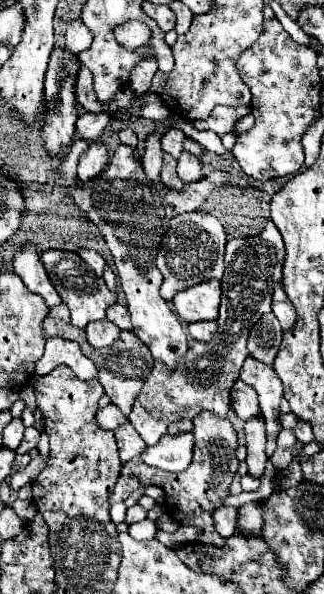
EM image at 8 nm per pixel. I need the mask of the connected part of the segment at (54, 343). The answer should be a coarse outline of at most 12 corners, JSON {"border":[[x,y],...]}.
{"border":[[62,337],[46,341],[36,361],[36,375],[58,365],[76,377],[92,379],[96,365],[82,355],[78,343]]}

